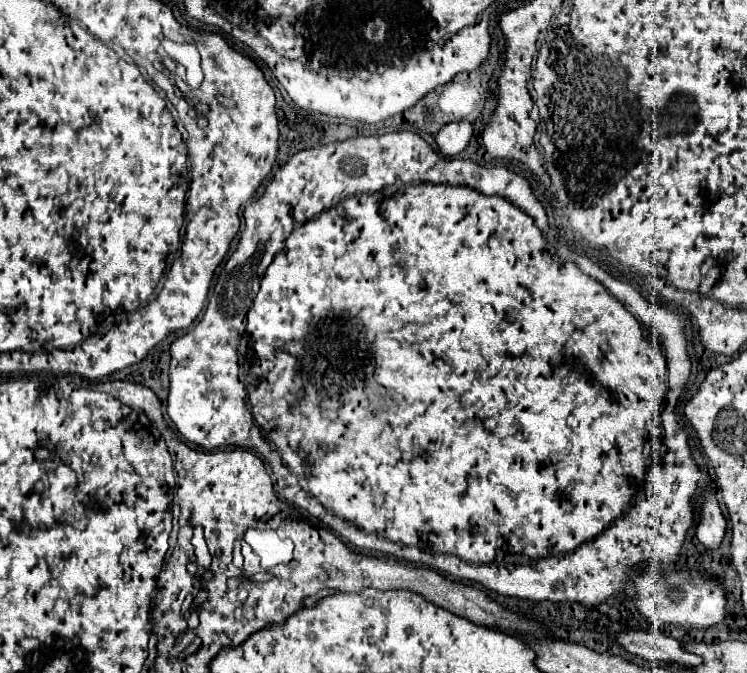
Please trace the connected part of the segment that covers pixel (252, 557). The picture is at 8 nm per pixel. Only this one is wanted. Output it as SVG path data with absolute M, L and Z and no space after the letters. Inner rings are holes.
M243 540L241 541L241 553L244 558L244 572L247 576L251 576L260 572L265 572L265 570L261 568L260 560L258 559L256 554L252 551L251 547Z

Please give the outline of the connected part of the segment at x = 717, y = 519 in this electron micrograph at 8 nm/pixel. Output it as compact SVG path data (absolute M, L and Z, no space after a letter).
M714 494L700 496L698 502L702 504L702 516L696 528L698 540L708 548L708 550L718 550L724 534L726 534L726 518L714 498Z

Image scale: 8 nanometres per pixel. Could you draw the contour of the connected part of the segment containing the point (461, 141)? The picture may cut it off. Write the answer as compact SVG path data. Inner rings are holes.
M452 122L446 124L436 134L436 144L444 156L460 154L472 138L472 124L470 122Z

